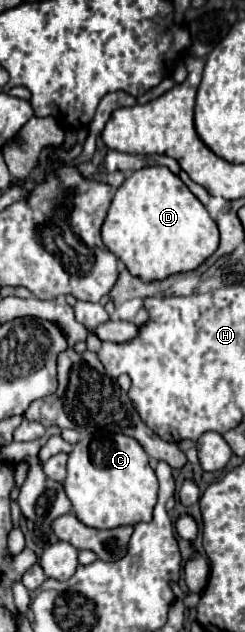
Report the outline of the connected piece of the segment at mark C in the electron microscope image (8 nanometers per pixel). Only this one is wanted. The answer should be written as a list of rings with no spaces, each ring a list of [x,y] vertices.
[[[88,435],[80,439],[68,457],[68,477],[64,481],[74,515],[88,527],[114,529],[122,525],[148,523],[158,495],[158,479],[148,465],[148,455],[140,443],[128,435]]]

